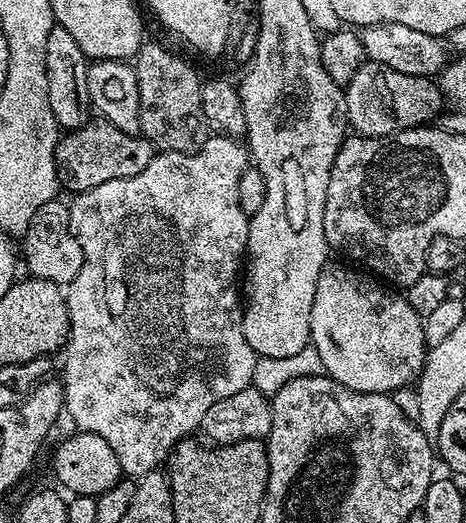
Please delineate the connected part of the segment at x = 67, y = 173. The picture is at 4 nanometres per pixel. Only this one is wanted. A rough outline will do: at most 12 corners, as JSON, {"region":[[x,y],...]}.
{"region":[[97,117],[56,143],[65,191],[138,176],[154,157],[140,134]]}

